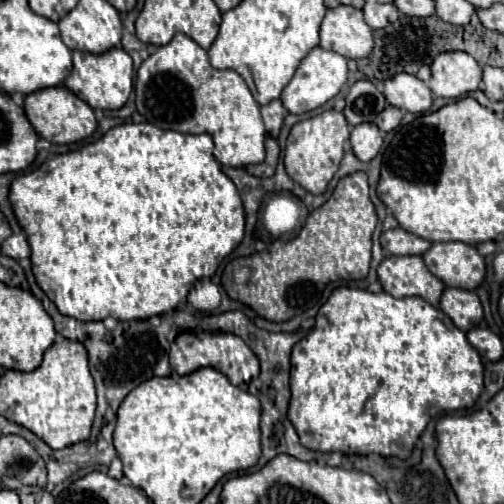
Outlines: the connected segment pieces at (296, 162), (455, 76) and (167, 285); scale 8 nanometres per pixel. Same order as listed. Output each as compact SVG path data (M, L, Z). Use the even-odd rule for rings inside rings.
M326 110L322 114L298 122L290 130L286 152L284 152L284 166L288 176L310 194L324 194L332 176L340 166L340 160L344 156L344 142L348 138L350 138L350 126L344 114L336 110Z
M442 52L432 64L432 78L428 86L436 98L460 98L460 96L466 96L468 92L478 90L480 82L482 82L482 68L476 64L476 60L470 54Z
M142 122L142 124L120 124L110 128L100 140L90 142L74 152L58 154L50 160L46 160L40 168L16 176L10 186L10 202L14 208L14 214L18 218L18 224L28 236L28 244L32 250L32 272L36 276L38 286L46 292L46 296L56 304L56 308L70 318L90 322L90 320L104 320L108 316L116 320L144 320L150 316L166 314L170 310L176 310L178 304L186 304L186 296L192 288L192 284L200 278L210 278L218 270L220 262L238 248L238 244L244 238L244 208L240 194L234 186L234 182L222 172L220 164L212 156L214 142L208 134L180 134L174 130L160 130L154 124Z

